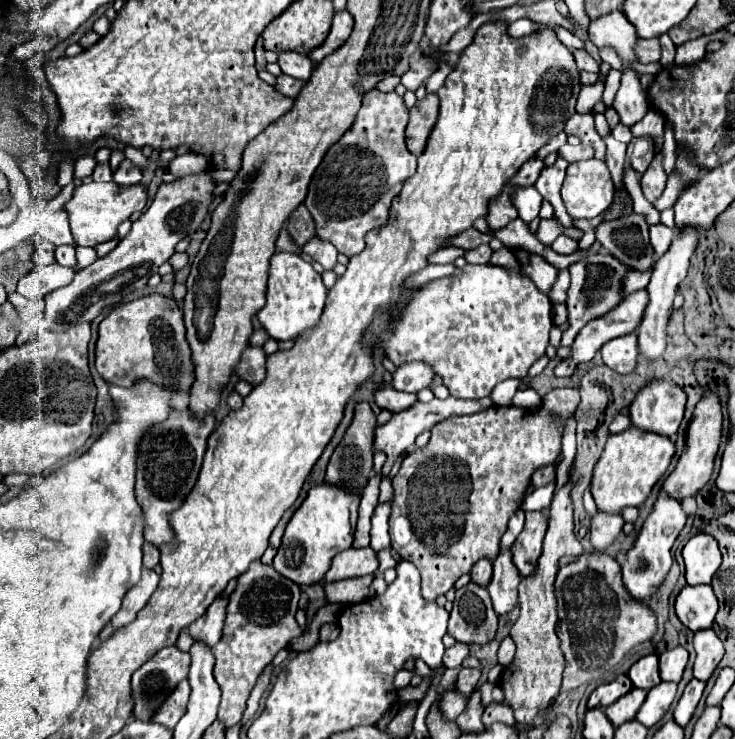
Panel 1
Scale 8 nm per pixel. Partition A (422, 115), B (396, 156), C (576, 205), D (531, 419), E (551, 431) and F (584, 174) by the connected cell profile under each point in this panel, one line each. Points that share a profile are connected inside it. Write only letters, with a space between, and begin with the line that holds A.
A
B
C F
D E

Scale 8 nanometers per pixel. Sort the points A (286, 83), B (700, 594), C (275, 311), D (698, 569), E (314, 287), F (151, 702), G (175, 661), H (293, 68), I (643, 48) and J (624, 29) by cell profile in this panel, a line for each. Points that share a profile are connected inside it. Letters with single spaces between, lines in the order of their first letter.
A
B
C E
D
F G
H
I
J

